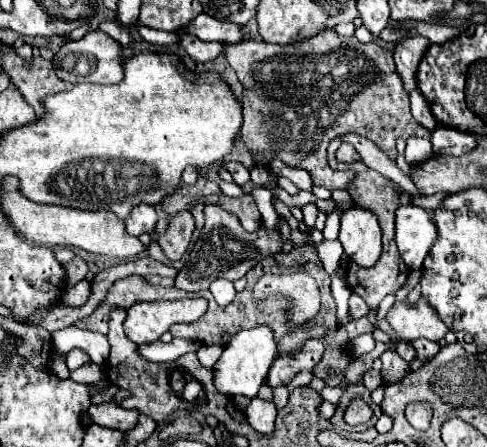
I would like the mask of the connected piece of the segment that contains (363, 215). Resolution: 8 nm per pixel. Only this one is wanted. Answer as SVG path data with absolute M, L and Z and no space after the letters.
M351 207L341 213L339 241L349 259L361 267L371 267L381 255L381 227L373 211Z

